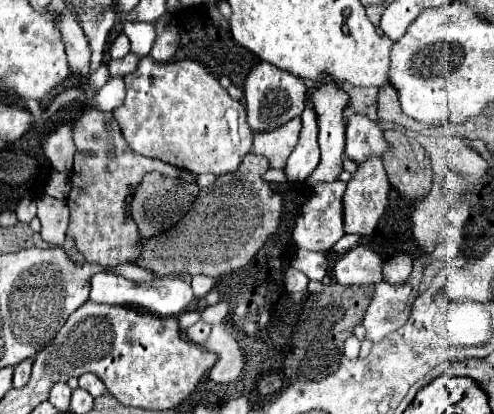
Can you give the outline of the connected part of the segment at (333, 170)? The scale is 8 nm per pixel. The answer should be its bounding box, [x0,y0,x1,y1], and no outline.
[306,83,348,187]

